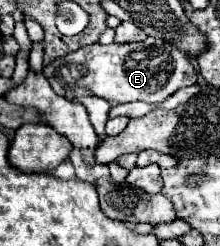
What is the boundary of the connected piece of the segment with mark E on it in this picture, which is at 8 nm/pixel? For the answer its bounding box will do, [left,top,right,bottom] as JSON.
[42,37,198,103]

